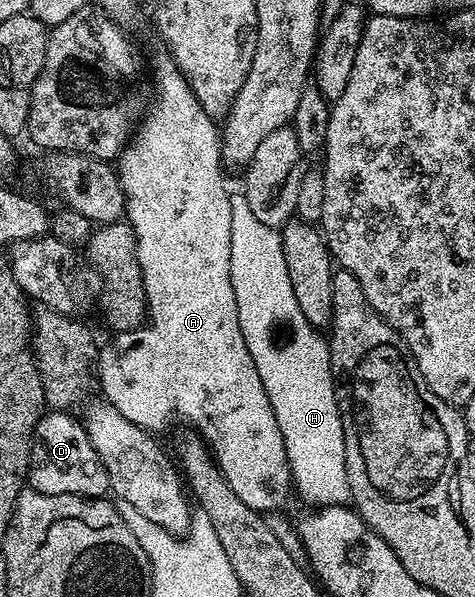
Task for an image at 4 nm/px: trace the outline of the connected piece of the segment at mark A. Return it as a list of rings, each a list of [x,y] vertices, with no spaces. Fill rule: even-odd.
[[[163,52],[161,56],[155,62],[155,90],[159,95],[155,99],[150,99],[149,105],[146,107],[145,113],[142,115],[141,121],[136,125],[133,131],[133,137],[128,141],[127,145],[123,148],[123,153],[119,155],[117,159],[117,173],[119,176],[119,183],[123,189],[123,195],[127,201],[125,207],[125,218],[126,221],[131,223],[133,232],[135,233],[135,247],[137,248],[137,260],[141,264],[141,276],[143,277],[143,287],[147,293],[147,311],[149,315],[149,324],[144,325],[142,328],[137,330],[124,330],[114,335],[115,339],[112,340],[111,346],[103,346],[100,349],[99,356],[97,359],[97,386],[103,389],[106,405],[117,408],[117,412],[121,412],[121,416],[125,416],[125,420],[129,420],[133,424],[137,424],[142,430],[148,432],[156,432],[155,430],[167,430],[175,421],[180,418],[183,422],[188,422],[190,429],[194,431],[196,435],[205,443],[208,450],[211,451],[211,455],[215,458],[215,463],[219,465],[219,470],[223,474],[223,478],[229,484],[229,488],[237,494],[237,497],[241,500],[241,504],[245,504],[249,508],[260,512],[268,512],[267,510],[279,510],[287,502],[287,497],[292,497],[293,494],[293,483],[291,481],[291,469],[289,468],[289,460],[287,459],[287,453],[285,452],[285,440],[281,440],[281,428],[277,428],[277,416],[273,416],[273,404],[269,404],[269,396],[265,396],[265,384],[261,384],[261,376],[257,376],[257,364],[253,364],[253,356],[249,356],[249,348],[245,344],[245,336],[241,332],[241,324],[239,323],[239,317],[237,316],[237,296],[233,292],[233,284],[231,283],[231,229],[229,228],[229,200],[231,194],[229,189],[227,190],[227,182],[223,179],[225,175],[225,167],[223,164],[223,151],[221,149],[221,130],[217,125],[216,119],[211,117],[203,110],[198,104],[196,96],[190,90],[189,84],[186,82],[186,78],[183,77],[182,73],[178,70],[177,64],[172,60],[171,55]]]

